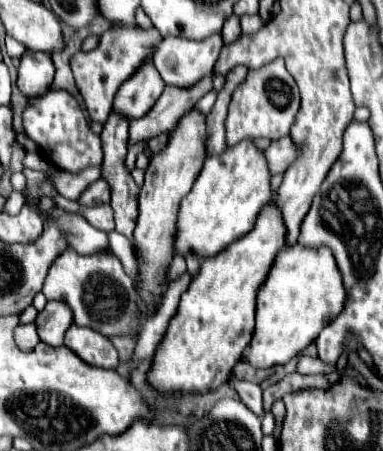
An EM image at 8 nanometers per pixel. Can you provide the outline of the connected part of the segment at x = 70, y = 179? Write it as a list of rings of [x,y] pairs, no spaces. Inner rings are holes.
[[[99,166],[95,168],[85,168],[79,174],[71,174],[71,172],[49,172],[49,176],[53,176],[53,184],[57,188],[57,192],[69,200],[77,200],[81,190],[87,188],[91,182],[99,180]]]

